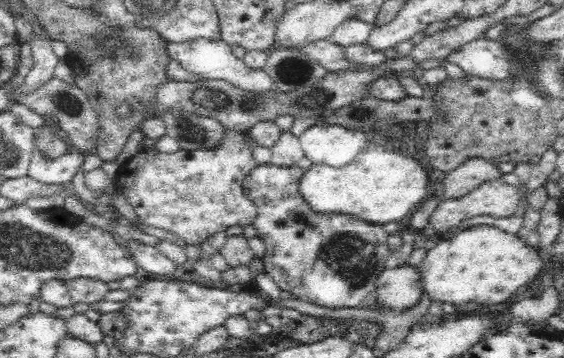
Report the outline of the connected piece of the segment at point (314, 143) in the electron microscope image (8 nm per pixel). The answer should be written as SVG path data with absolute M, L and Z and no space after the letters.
M315 125L299 137L306 158L334 169L352 162L368 140L366 132L340 125Z

